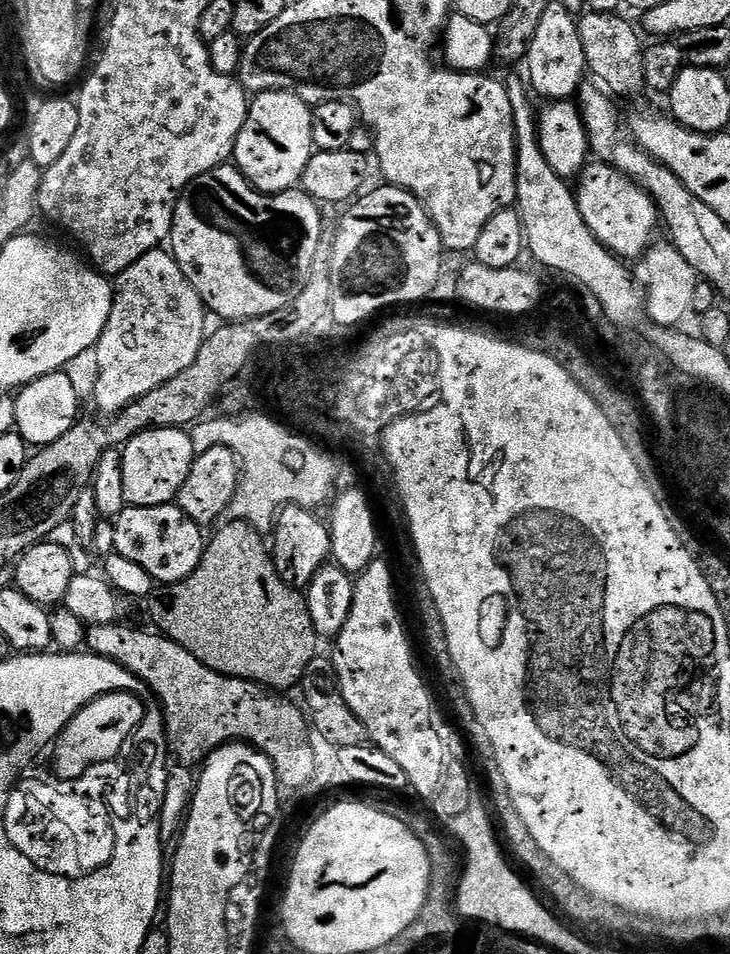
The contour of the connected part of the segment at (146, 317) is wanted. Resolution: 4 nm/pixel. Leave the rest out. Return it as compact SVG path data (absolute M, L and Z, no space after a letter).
M157 250L142 254L133 264L114 280L112 309L110 318L100 335L100 341L94 349L96 356L96 404L101 413L115 414L130 406L142 394L158 390L162 382L170 382L182 370L186 370L198 358L198 350L204 344L204 316L206 309L198 290L182 274L176 257L168 250Z

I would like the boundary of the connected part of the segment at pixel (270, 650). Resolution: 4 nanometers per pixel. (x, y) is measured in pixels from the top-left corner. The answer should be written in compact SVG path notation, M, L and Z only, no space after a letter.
M228 520L216 530L207 541L200 565L188 577L151 593L155 627L218 674L262 684L269 690L288 690L284 688L295 684L297 687L303 681L306 666L318 654L318 637L314 622L310 622L307 599L280 577L265 537L245 520Z

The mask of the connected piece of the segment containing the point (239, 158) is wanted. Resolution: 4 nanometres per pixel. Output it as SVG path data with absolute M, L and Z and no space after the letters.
M261 92L249 103L242 134L238 134L234 164L259 192L287 192L300 184L313 151L309 101L298 98L293 92Z

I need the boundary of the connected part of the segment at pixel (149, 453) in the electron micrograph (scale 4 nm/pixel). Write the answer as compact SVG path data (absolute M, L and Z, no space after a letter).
M150 428L127 441L122 448L122 482L126 485L128 504L133 508L149 508L173 503L196 457L192 437L183 428Z

